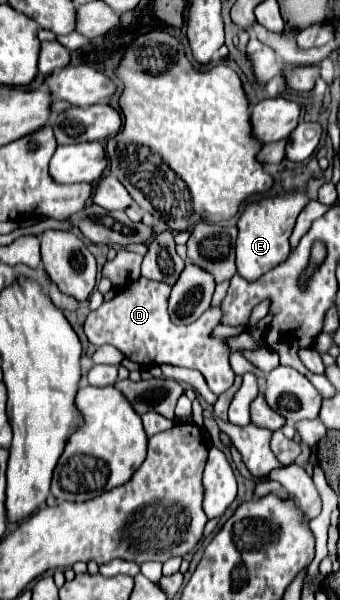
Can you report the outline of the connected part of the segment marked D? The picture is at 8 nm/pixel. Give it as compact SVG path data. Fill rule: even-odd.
M141 277L139 281L127 285L119 291L111 301L105 301L97 311L91 311L85 321L85 335L87 339L99 345L113 345L117 347L127 359L139 365L179 365L187 369L197 369L209 389L215 395L221 395L233 385L233 369L229 365L231 349L225 337L213 337L213 329L221 325L223 309L221 305L209 307L203 317L199 317L191 325L175 325L167 313L167 297L171 287L161 281L151 281Z

